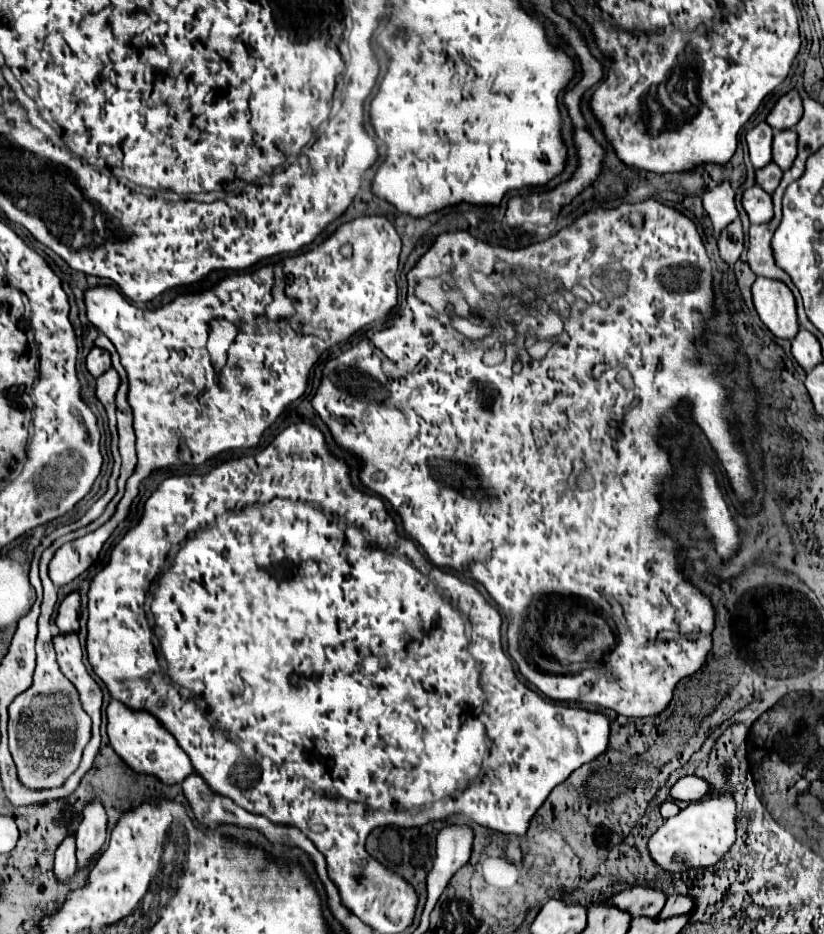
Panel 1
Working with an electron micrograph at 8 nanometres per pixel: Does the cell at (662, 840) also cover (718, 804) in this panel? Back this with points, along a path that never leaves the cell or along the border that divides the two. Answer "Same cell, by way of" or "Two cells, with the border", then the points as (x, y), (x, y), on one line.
Same cell, by way of (665, 843)

